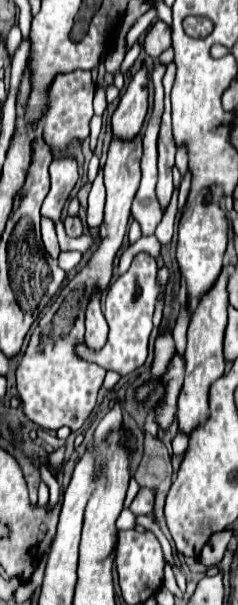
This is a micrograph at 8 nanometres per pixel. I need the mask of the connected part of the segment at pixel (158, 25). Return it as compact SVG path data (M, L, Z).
M155 21L143 39L143 51L157 59L171 45L171 29L163 21Z

